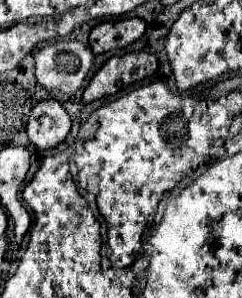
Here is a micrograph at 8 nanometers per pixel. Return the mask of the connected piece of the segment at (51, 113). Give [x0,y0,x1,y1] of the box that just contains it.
[27,100,71,150]

